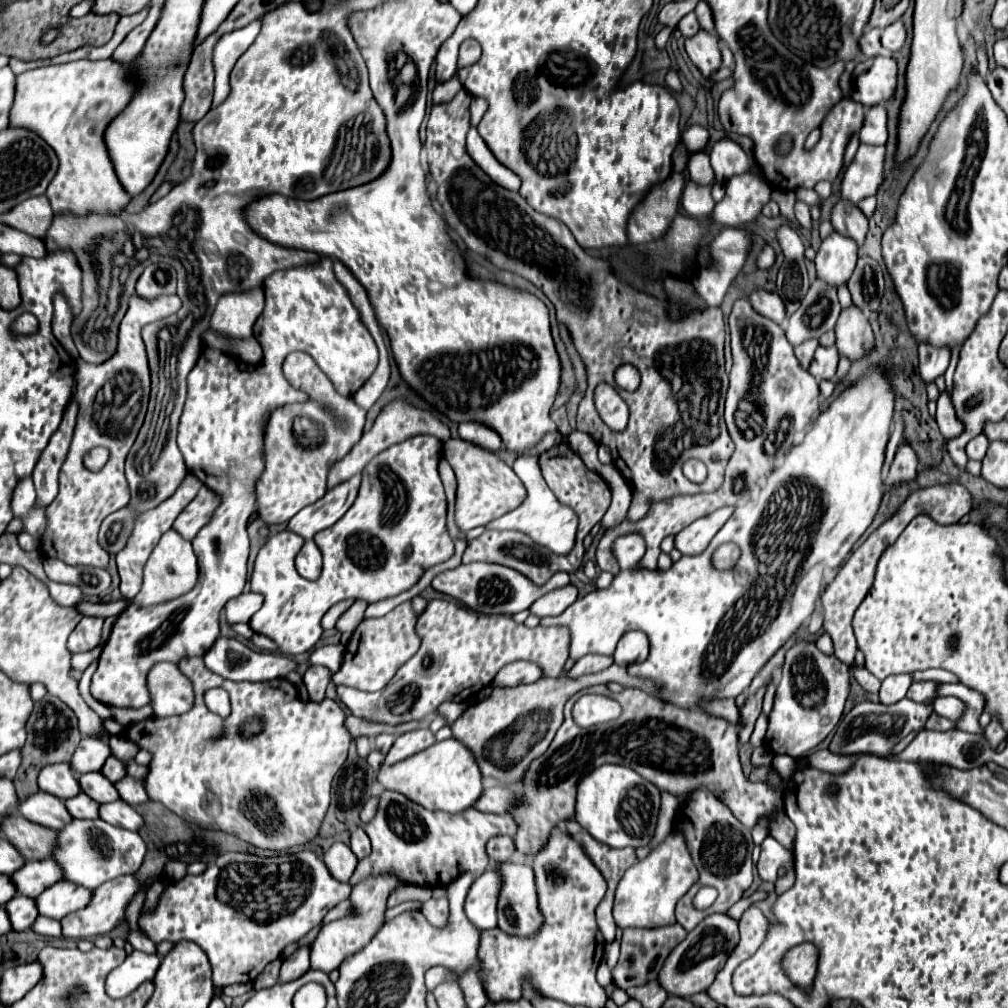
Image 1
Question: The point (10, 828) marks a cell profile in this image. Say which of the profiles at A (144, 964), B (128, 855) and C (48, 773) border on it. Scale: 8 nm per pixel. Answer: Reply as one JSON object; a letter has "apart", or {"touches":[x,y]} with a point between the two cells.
{"A":"apart","B":{"touches":[54,843]},"C":"apart"}

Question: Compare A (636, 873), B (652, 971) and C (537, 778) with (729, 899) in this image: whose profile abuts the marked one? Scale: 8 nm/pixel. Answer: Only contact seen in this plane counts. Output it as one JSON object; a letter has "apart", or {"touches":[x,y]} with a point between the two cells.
{"A":{"touches":[694,866]},"B":{"touches":[682,926]},"C":{"touches":[725,803]}}

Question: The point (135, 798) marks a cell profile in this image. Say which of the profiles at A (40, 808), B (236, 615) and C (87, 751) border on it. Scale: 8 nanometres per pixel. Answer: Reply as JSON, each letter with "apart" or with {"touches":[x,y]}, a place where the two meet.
{"A":"apart","B":"apart","C":"apart"}

